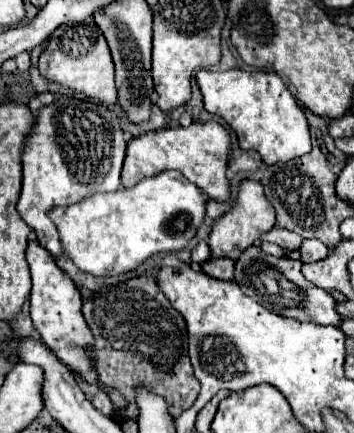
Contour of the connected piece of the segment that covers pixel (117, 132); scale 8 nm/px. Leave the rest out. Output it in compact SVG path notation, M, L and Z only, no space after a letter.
M62 95L52 105L38 109L34 125L24 139L22 193L20 193L20 201L18 201L16 209L18 209L20 217L38 233L40 245L44 245L54 257L58 257L62 253L62 245L58 239L56 225L46 215L48 209L54 205L78 203L92 193L116 191L120 187L120 171L122 171L124 155L126 155L126 141L124 141L124 133L120 127L120 117L114 113L112 107L102 105L102 103L92 103L88 99Z

